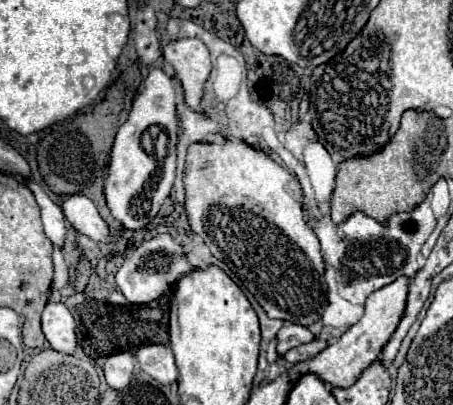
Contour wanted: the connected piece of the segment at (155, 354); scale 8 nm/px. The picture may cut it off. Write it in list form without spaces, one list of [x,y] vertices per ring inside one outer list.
[[[142,345],[136,351],[136,359],[142,371],[160,383],[174,383],[178,379],[178,369],[174,363],[174,353],[164,345]]]

